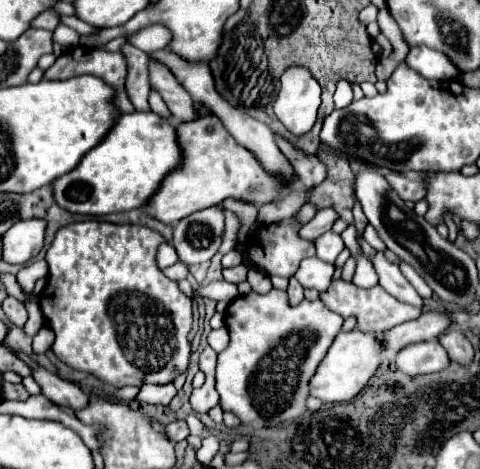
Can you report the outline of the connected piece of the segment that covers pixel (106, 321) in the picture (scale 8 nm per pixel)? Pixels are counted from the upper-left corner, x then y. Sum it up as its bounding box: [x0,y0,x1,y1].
[40,220,192,388]

